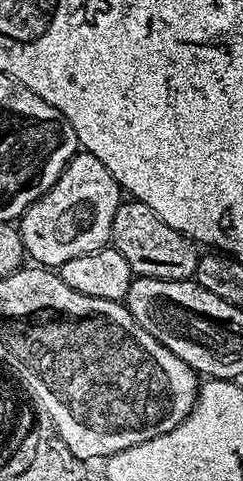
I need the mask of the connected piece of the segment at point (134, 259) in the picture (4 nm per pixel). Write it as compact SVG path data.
M134 198L124 199L117 214L113 214L109 244L117 250L117 254L121 254L121 258L125 258L125 262L129 262L129 270L136 277L158 280L192 279L201 255L196 241L161 222L161 218L157 218L149 206Z

